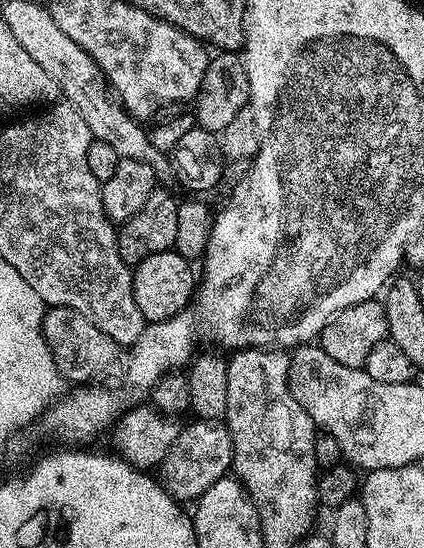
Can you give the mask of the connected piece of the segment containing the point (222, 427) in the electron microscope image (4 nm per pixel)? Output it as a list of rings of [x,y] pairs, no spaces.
[[[192,420],[189,426],[181,425],[180,434],[158,466],[158,478],[170,497],[188,504],[200,498],[210,484],[225,477],[231,469],[232,441],[227,425],[220,420]]]

